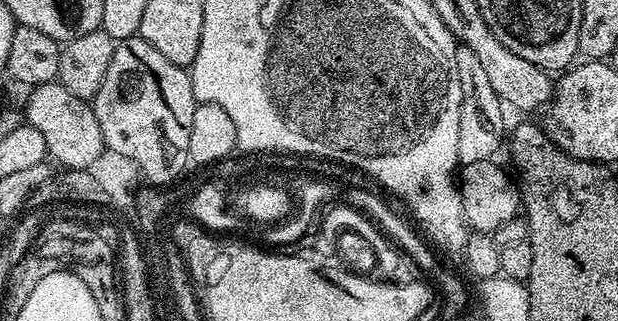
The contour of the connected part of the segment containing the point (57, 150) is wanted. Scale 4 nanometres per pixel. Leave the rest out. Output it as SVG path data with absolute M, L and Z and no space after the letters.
M59 81L47 82L41 86L31 87L28 107L24 114L27 125L38 128L42 132L42 140L46 140L48 158L58 161L69 171L87 171L106 150L102 128L98 128L98 120L94 116L91 105L85 99L74 96L74 92L66 92Z

